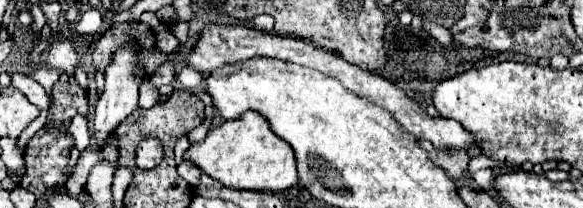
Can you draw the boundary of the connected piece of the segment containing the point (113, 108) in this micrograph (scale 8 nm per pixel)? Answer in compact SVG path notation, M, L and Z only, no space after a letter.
M124 46L122 50L118 50L118 54L114 54L114 62L110 64L110 70L106 70L104 92L96 104L94 138L96 138L98 150L106 144L108 136L116 130L116 126L120 126L122 120L126 120L138 108L138 84L134 82L134 70L138 66L142 66L144 70L154 72L164 60L166 60L166 54L162 54L158 50L144 50L142 54L138 54L138 48L134 48L134 46Z

